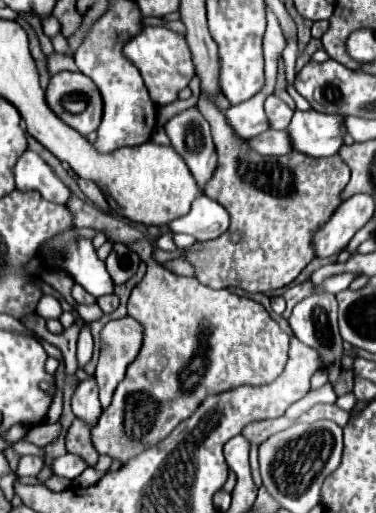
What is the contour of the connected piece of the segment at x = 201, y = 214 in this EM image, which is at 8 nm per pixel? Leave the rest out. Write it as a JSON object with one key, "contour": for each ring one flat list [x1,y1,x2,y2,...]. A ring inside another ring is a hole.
{"contour":[[200,194,192,202,192,210,186,216,180,216,168,224,170,232,192,234,196,240,218,238,228,228,228,212,208,196]]}

